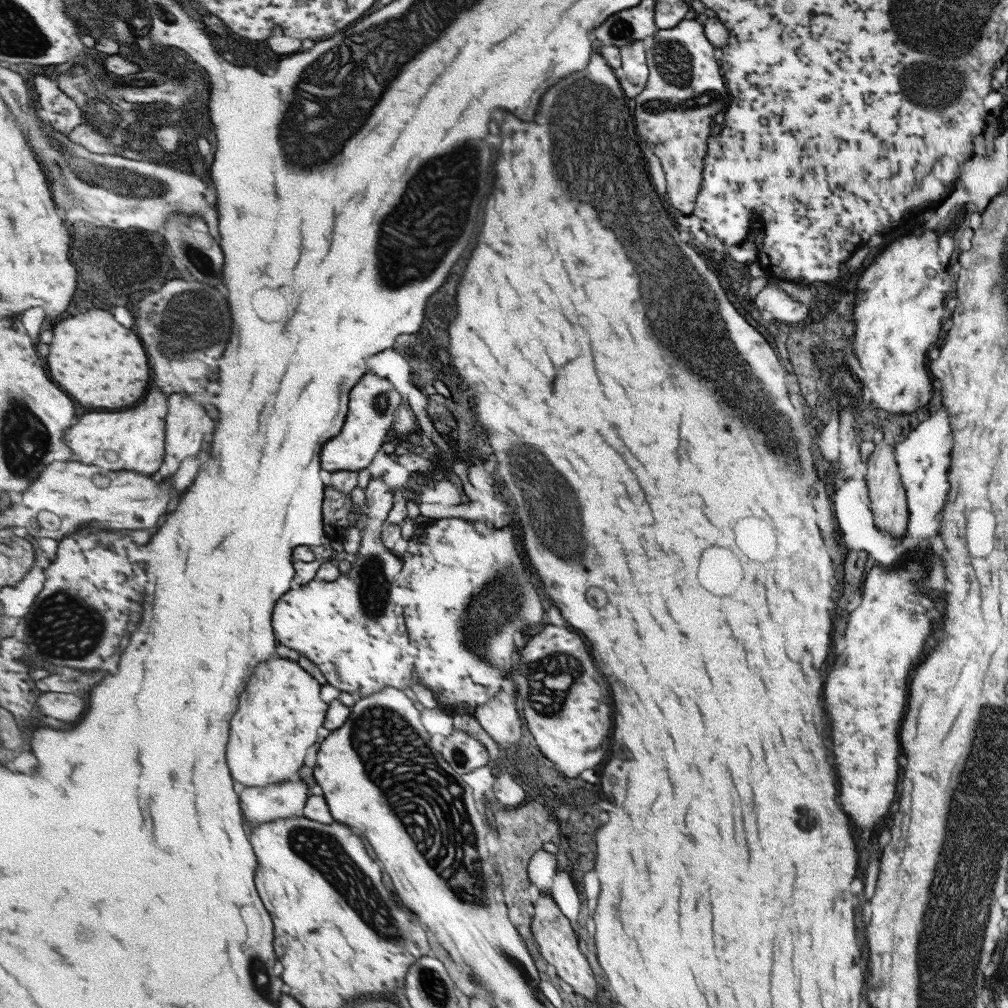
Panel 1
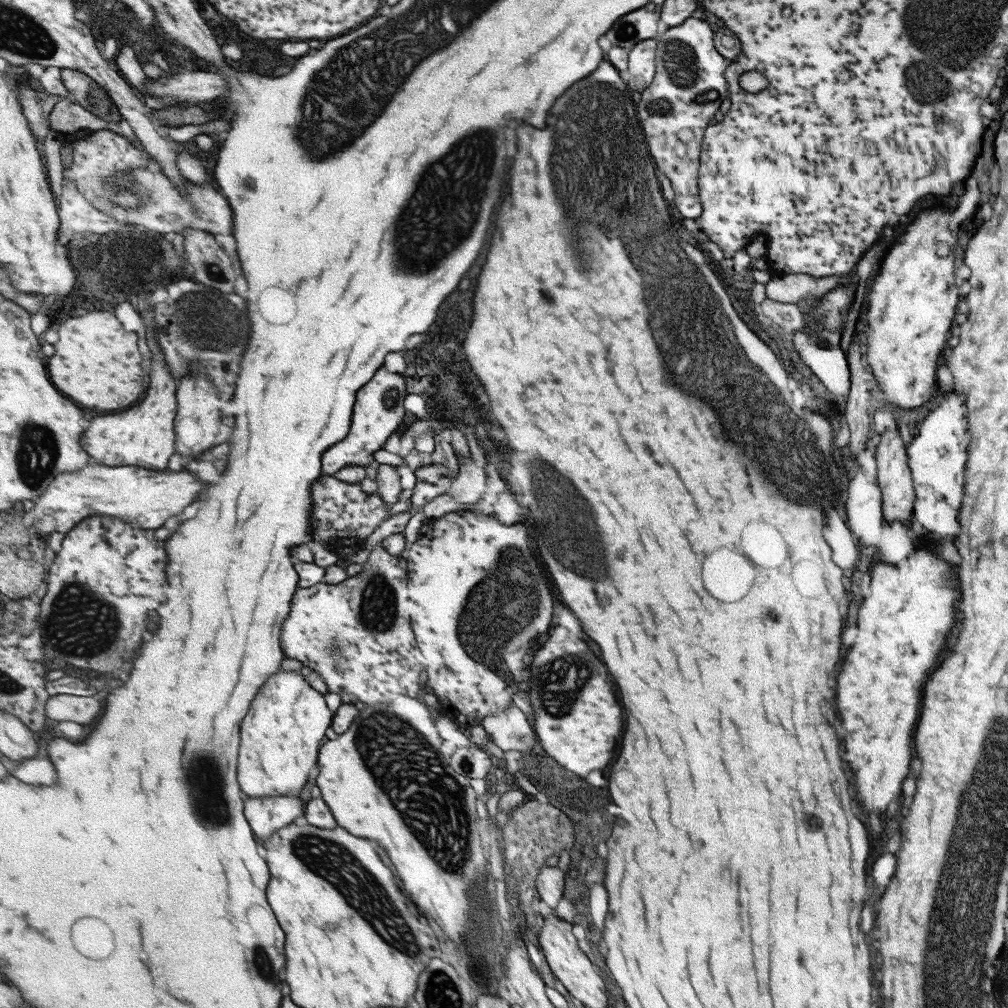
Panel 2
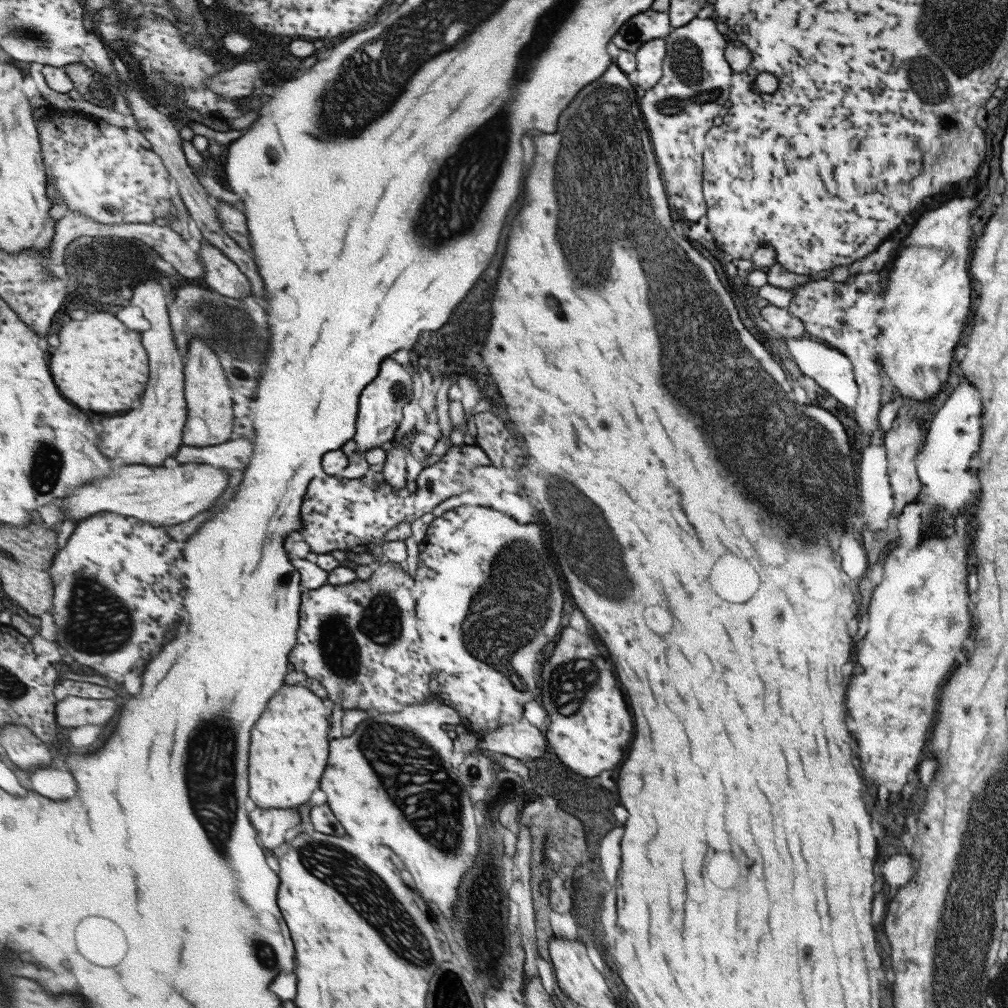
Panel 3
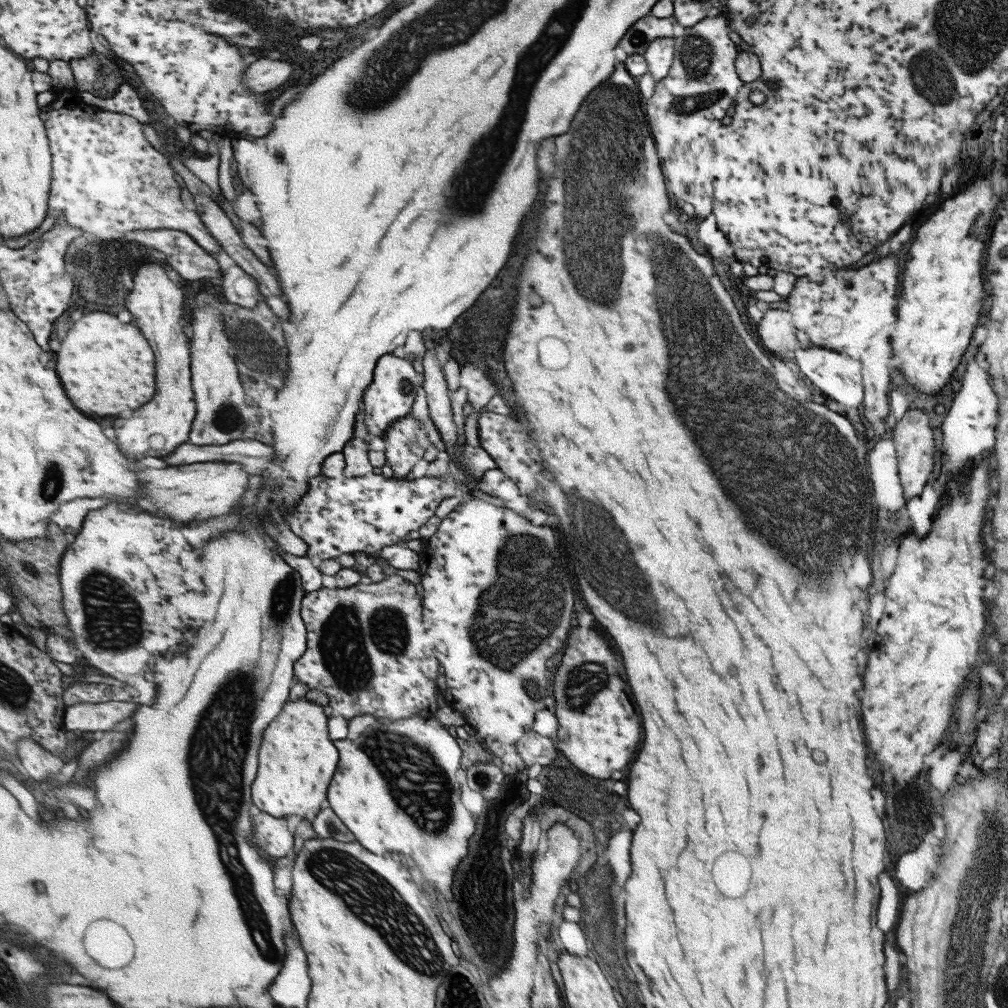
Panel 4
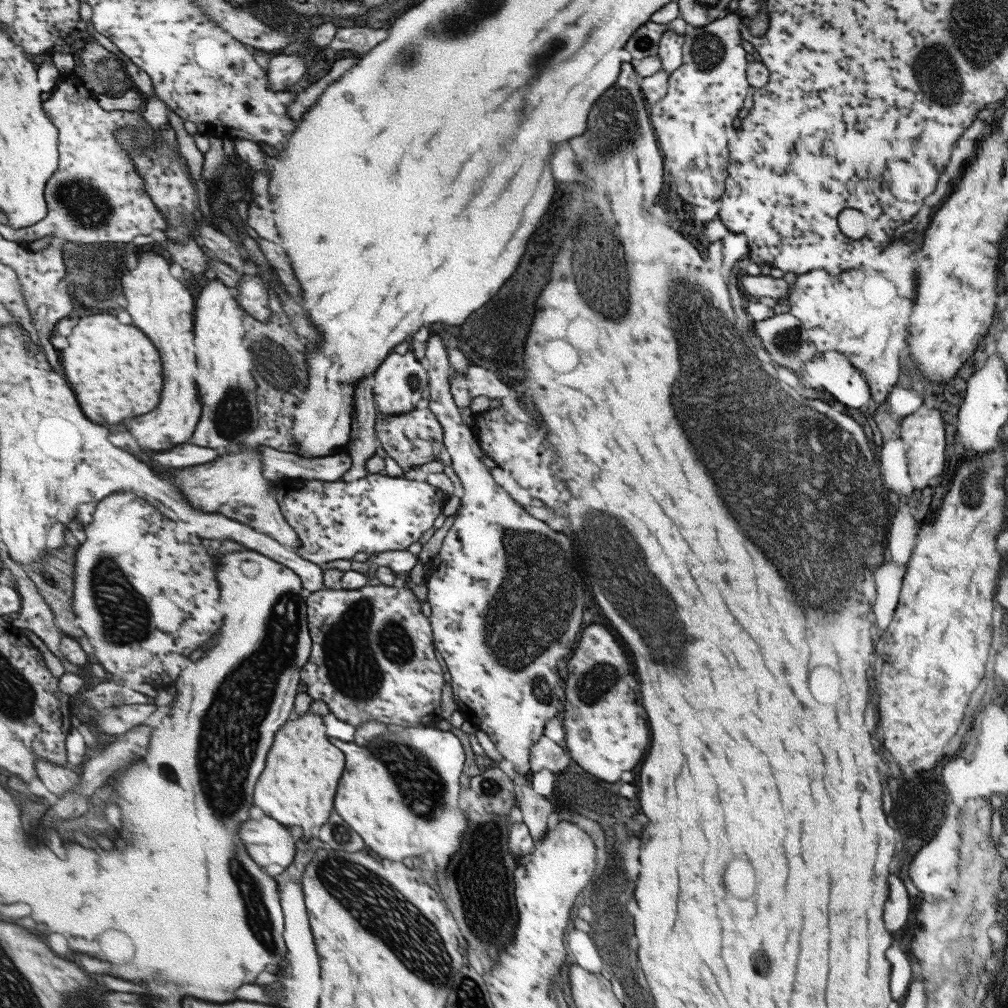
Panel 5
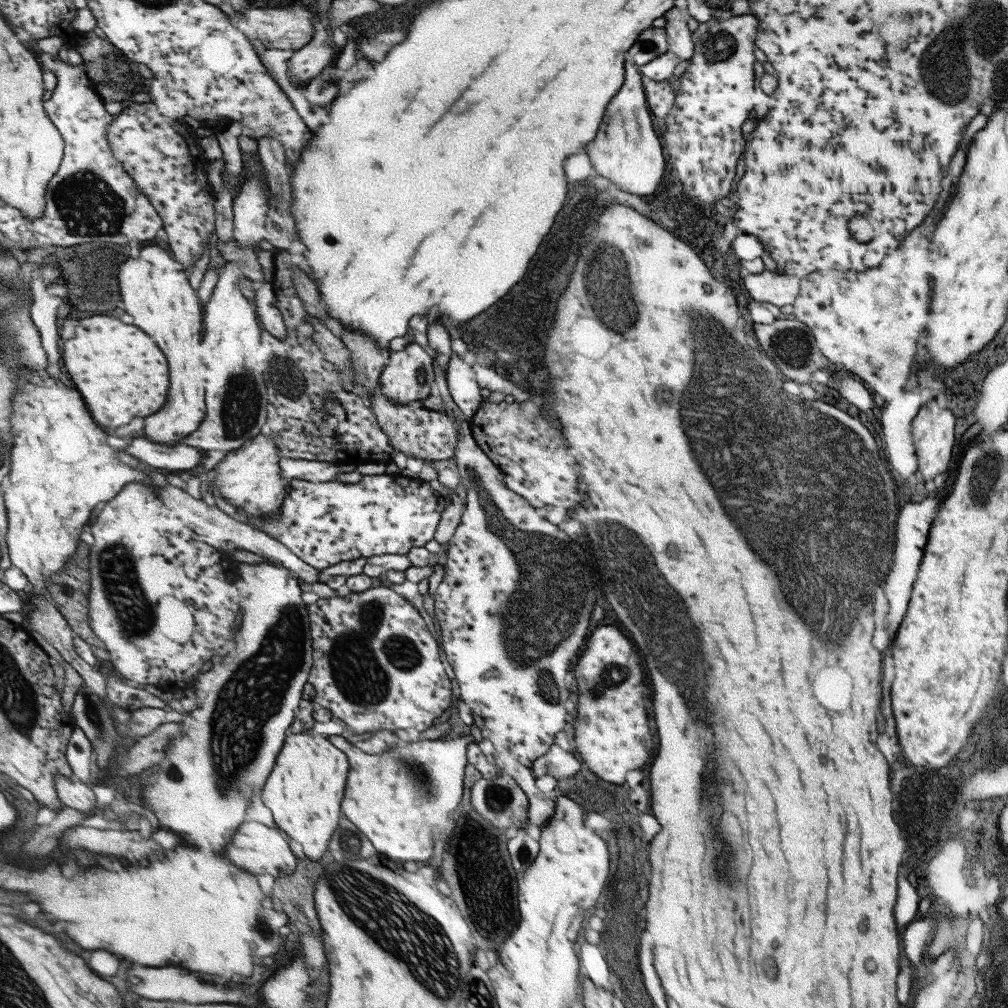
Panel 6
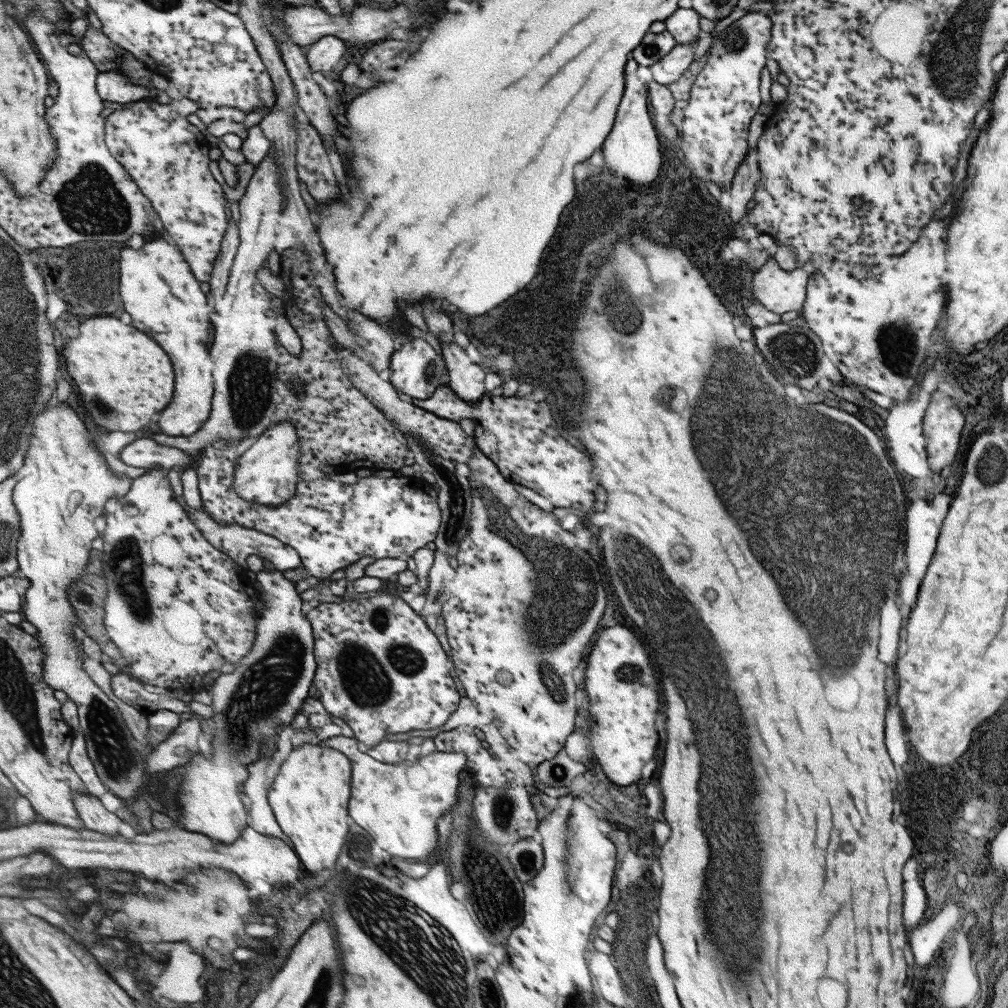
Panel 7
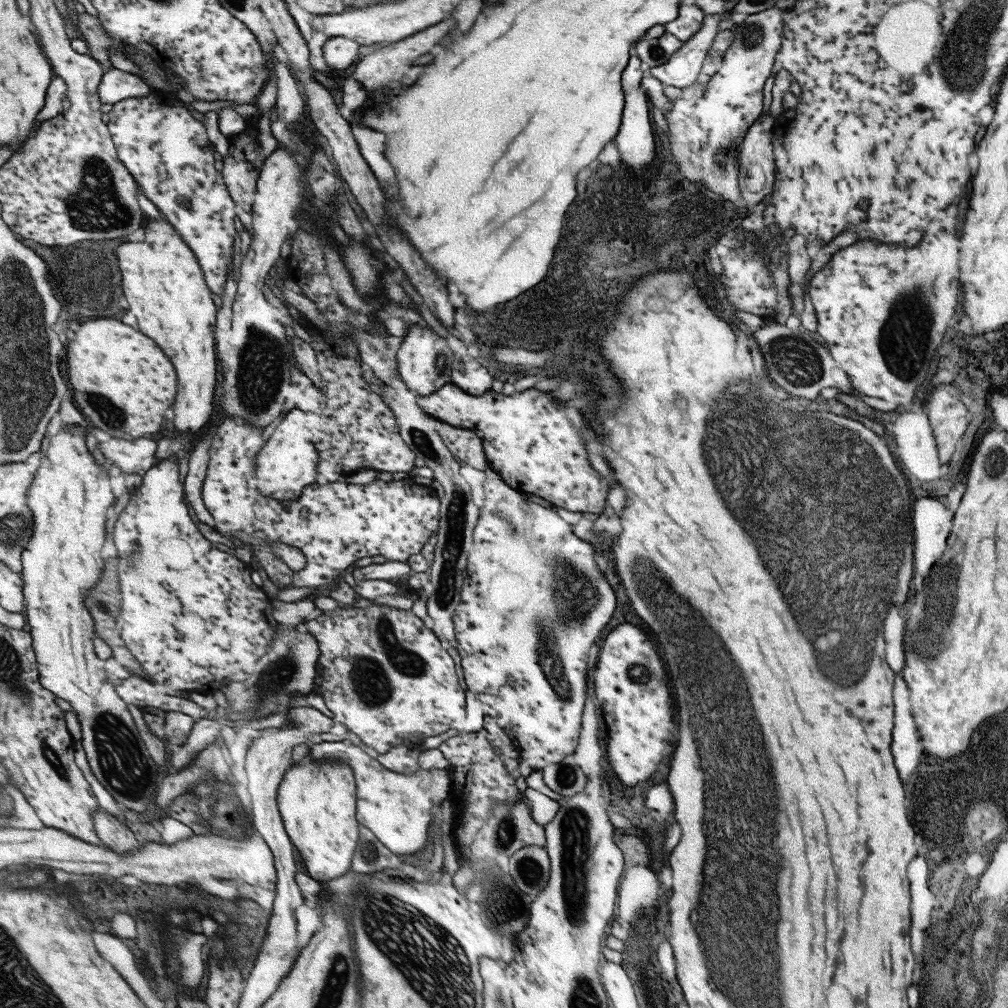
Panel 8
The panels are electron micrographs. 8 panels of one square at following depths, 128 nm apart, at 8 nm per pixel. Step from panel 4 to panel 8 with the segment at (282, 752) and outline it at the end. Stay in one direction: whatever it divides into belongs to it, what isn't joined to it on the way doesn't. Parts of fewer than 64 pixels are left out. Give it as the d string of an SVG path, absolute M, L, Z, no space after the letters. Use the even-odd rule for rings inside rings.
M307 760L293 765L279 787L278 805L291 840L300 852L307 874L319 883L345 876L352 870L353 851L357 842L356 784L353 769L345 763Z

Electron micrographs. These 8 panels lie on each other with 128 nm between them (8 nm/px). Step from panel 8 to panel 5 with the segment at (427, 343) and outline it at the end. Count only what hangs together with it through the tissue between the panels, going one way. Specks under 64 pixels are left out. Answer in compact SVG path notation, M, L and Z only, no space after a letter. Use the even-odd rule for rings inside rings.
M407 351L405 354L389 353L372 374L372 393L377 413L396 415L413 410L413 406L424 398L423 390L427 386L425 368L415 360L415 353Z

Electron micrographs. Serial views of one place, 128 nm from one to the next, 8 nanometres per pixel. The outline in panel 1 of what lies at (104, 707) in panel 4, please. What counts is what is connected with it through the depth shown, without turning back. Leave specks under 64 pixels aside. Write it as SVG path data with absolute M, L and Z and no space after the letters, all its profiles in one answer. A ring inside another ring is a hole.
M47 692L41 694L41 699L38 701L37 714L45 714L47 718L59 718L59 720L65 720L65 722L78 722L87 708L87 702L75 694L59 693L59 692Z

